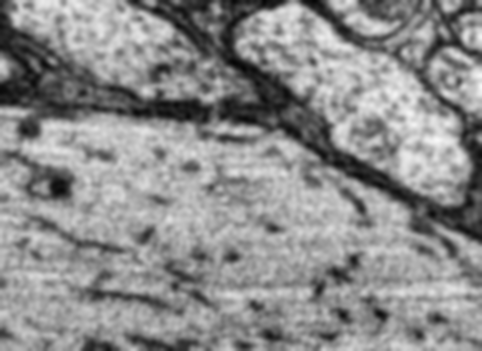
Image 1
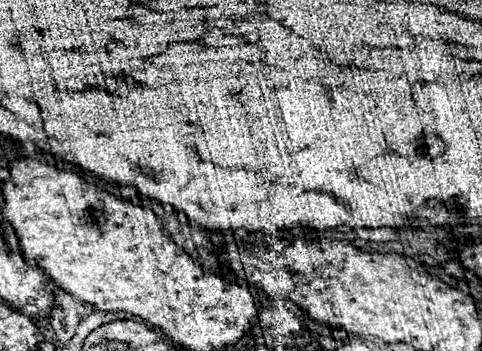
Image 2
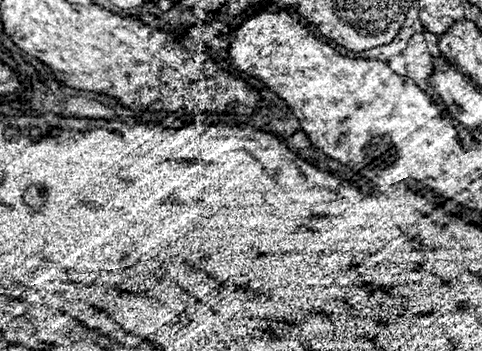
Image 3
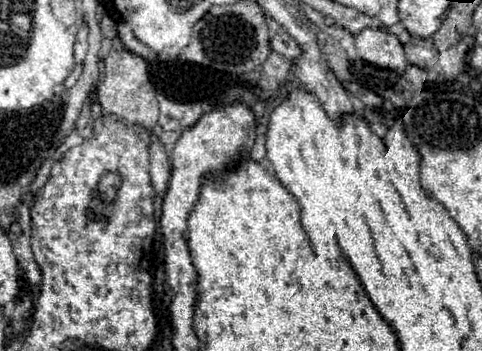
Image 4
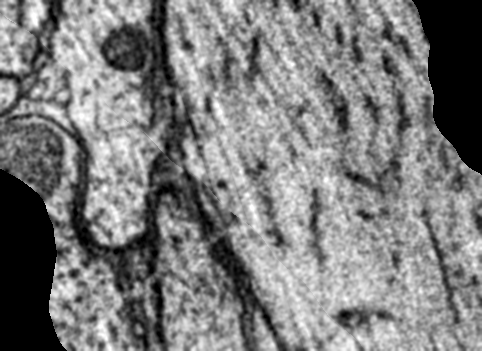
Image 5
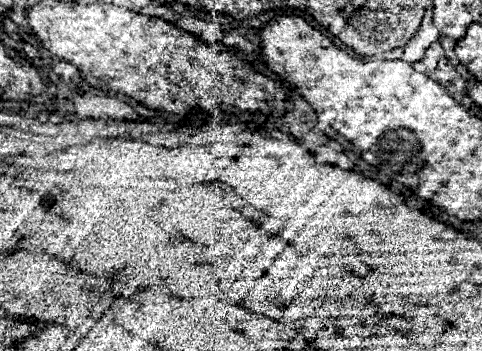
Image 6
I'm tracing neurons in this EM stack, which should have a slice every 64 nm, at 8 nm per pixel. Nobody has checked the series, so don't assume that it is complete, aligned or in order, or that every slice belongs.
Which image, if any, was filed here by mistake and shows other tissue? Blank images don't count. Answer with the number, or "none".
4

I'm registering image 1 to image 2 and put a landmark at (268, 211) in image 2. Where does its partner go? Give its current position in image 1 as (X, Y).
(217, 138)

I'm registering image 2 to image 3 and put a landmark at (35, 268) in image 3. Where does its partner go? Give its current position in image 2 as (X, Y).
(423, 72)

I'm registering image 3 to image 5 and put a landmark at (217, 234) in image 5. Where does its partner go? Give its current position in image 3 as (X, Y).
(201, 125)

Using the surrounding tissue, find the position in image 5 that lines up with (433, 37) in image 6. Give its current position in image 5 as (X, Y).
(31, 95)

